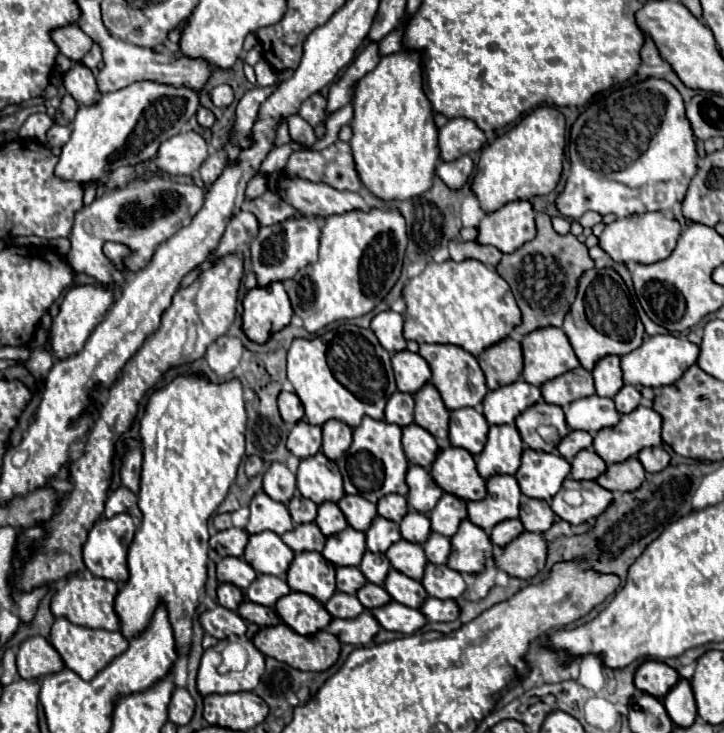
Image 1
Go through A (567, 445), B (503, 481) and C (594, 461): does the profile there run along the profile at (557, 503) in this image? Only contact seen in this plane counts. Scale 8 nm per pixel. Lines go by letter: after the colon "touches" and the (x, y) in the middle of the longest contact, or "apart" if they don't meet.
A: apart
B: apart
C: touches (581, 479)

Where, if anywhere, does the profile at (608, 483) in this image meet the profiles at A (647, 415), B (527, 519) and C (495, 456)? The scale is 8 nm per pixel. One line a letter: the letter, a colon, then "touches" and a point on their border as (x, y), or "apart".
A: touches (621, 461)
B: apart
C: apart

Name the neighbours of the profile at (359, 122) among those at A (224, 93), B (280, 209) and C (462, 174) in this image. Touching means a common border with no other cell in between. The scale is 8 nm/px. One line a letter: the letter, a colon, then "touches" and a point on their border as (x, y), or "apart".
A: apart
B: apart
C: touches (436, 166)

